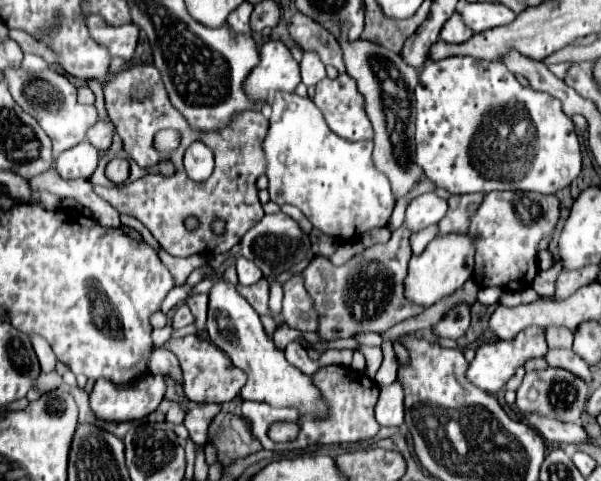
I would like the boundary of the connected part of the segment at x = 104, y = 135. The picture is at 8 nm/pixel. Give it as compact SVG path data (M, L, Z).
M95 123L89 131L87 131L87 139L89 143L99 151L105 153L111 147L111 137L113 137L113 123Z

